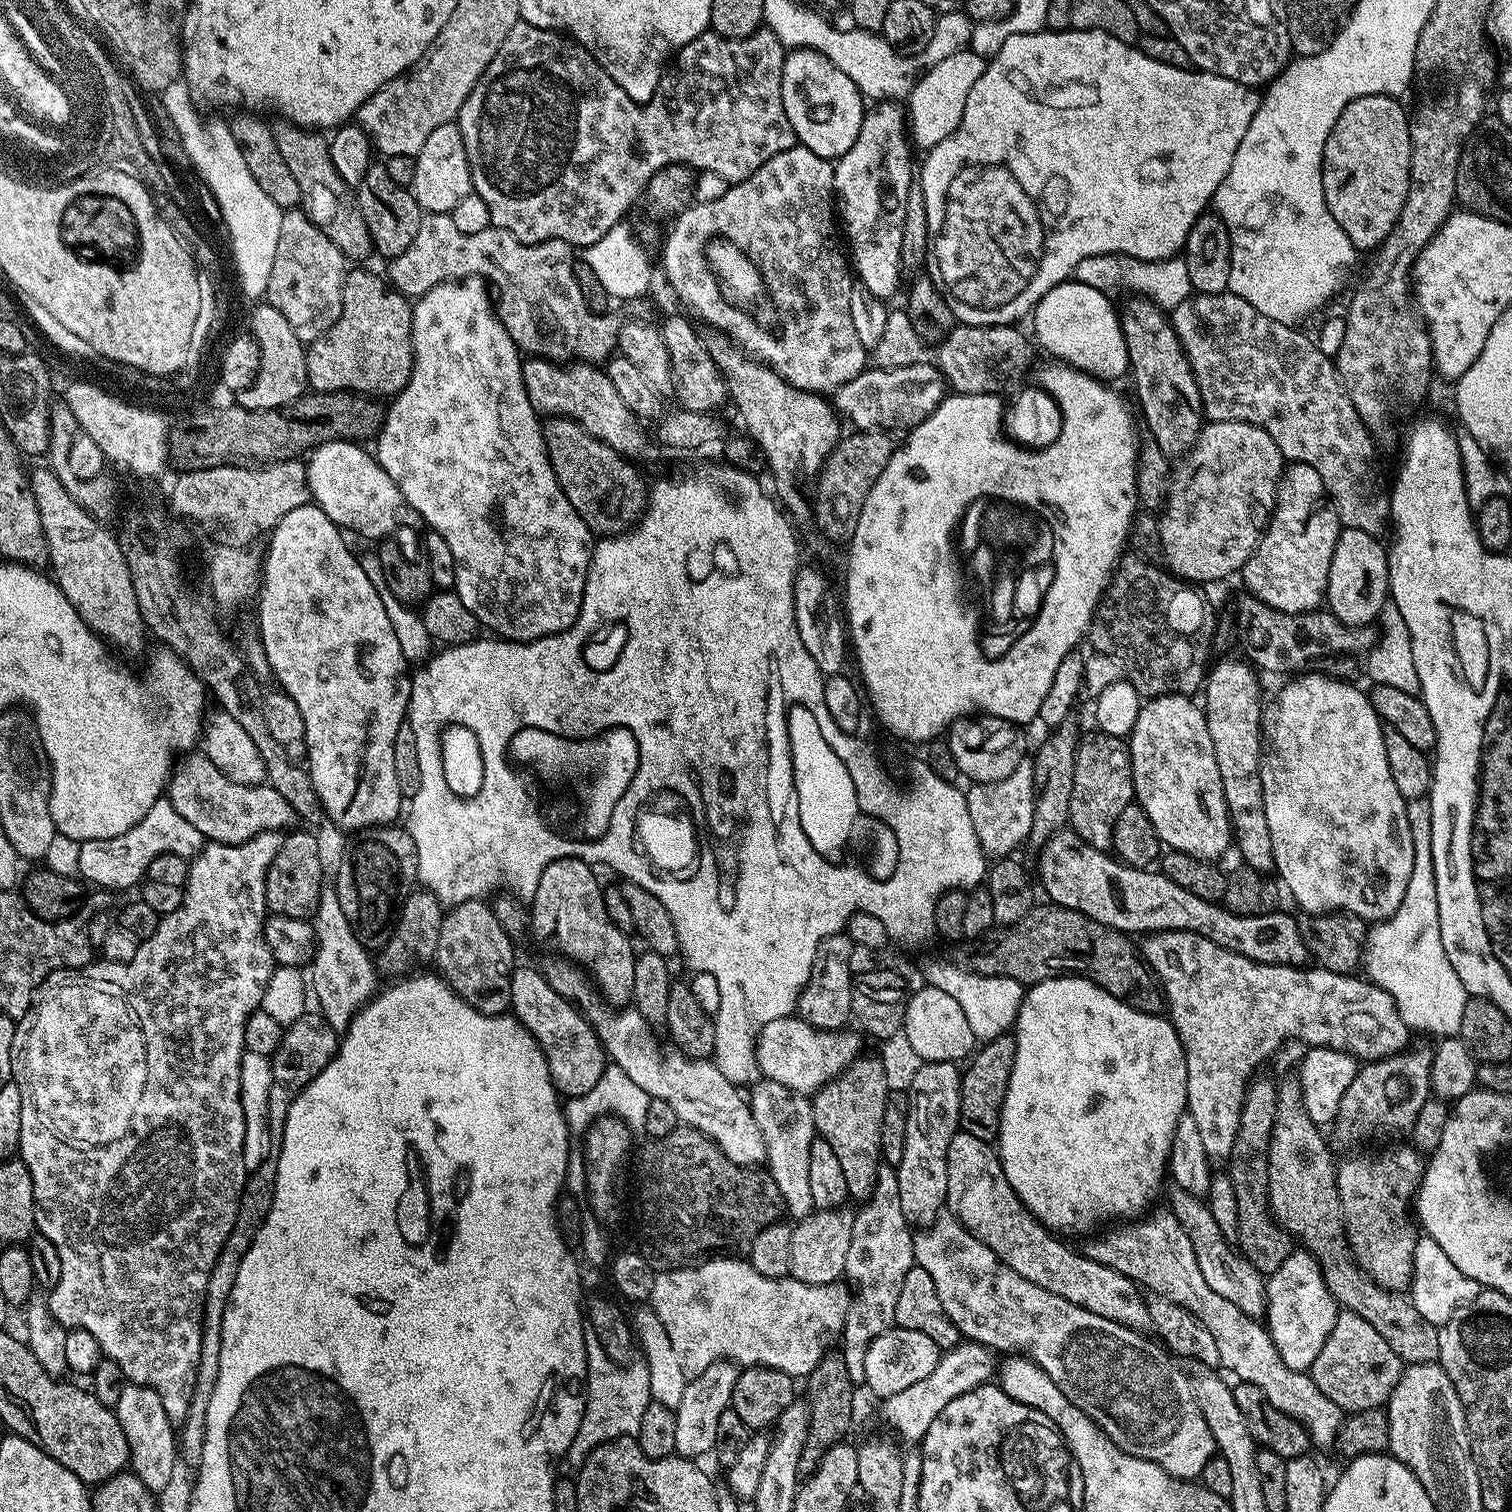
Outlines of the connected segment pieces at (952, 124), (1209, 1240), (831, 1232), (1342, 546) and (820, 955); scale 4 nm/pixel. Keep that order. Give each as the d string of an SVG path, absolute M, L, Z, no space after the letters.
M961 50L950 54L950 58L942 58L942 62L929 68L916 81L911 96L906 100L906 112L910 117L910 136L917 149L934 148L946 137L955 134L966 110L966 98L969 97L974 82L982 78L985 63L985 57L974 54L971 50Z
M1173 1187L1171 1191L1170 1210L1178 1218L1182 1230L1186 1232L1186 1238L1190 1238L1190 1246L1194 1246L1198 1270L1202 1270L1202 1278L1206 1278L1210 1290L1222 1294L1226 1302L1234 1302L1234 1306L1238 1306L1238 1310L1242 1310L1247 1316L1263 1317L1266 1312L1265 1277L1239 1251L1224 1241L1222 1230L1218 1230L1218 1222L1214 1222L1214 1214L1210 1214L1207 1203L1201 1197L1178 1187Z
M844 1206L813 1211L793 1227L790 1242L790 1275L807 1284L834 1284L844 1276L846 1250L850 1250L853 1213Z
M1341 527L1340 537L1334 546L1334 558L1330 562L1330 574L1328 575L1328 591L1326 604L1331 612L1337 616L1343 624L1349 624L1357 628L1363 624L1371 625L1372 619L1379 614L1390 600L1388 590L1388 548L1380 545L1377 537L1366 534L1362 530Z
M843 932L824 939L815 952L810 978L803 985L797 1000L797 1013L801 1019L821 1031L837 1031L851 1019L854 977L849 970L849 962L852 949L852 940Z

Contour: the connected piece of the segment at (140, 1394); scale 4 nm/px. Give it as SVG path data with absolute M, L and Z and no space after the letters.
M125 1383L122 1398L118 1398L114 1411L122 1432L126 1434L131 1471L153 1494L166 1490L166 1486L170 1486L173 1476L178 1472L178 1432L174 1422L168 1417L159 1393L141 1384Z

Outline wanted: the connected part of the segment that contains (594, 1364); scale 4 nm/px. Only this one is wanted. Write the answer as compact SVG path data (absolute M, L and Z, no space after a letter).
M585 1331L586 1362L588 1363L588 1379L584 1385L584 1413L578 1426L578 1434L574 1434L574 1442L570 1446L566 1460L573 1466L584 1463L591 1452L598 1446L621 1440L623 1436L635 1437L638 1426L642 1426L642 1414L653 1399L652 1389L648 1386L648 1369L643 1363L633 1362L627 1367L614 1364L606 1356L596 1333Z

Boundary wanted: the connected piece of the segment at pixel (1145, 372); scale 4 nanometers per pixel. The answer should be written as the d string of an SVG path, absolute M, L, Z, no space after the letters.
M1132 294L1125 300L1121 308L1119 305L1118 315L1130 354L1130 376L1136 379L1136 396L1152 435L1151 443L1169 458L1183 458L1196 445L1206 423L1198 382L1169 313L1144 296Z

